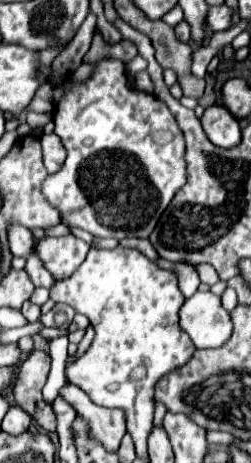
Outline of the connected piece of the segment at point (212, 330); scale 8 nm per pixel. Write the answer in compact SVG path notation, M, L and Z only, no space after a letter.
M195 292L179 310L179 326L189 334L195 348L219 348L233 334L229 312L213 292Z

